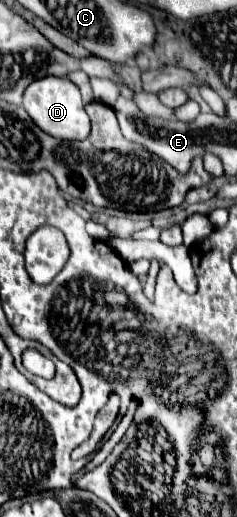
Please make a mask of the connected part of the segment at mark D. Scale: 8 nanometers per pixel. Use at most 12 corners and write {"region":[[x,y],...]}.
{"region":[[44,76],[24,94],[28,116],[50,136],[90,134],[80,90]]}

